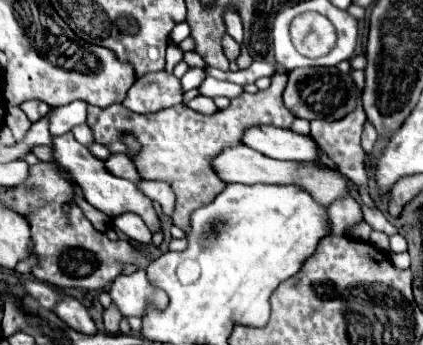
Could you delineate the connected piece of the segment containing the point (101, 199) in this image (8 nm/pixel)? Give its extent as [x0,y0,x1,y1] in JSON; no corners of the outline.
[52,132,160,232]

